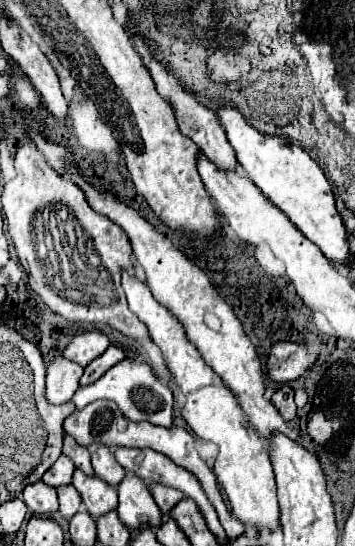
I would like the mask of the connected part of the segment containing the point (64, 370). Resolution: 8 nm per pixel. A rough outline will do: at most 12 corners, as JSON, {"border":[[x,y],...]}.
{"border":[[58,356],[46,372],[46,398],[72,400],[82,368]]}

